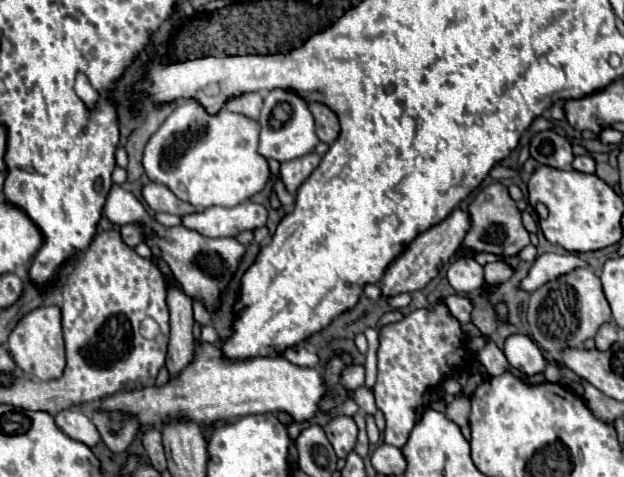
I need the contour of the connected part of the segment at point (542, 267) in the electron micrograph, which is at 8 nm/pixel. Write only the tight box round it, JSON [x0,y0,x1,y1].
[522,253,590,291]

